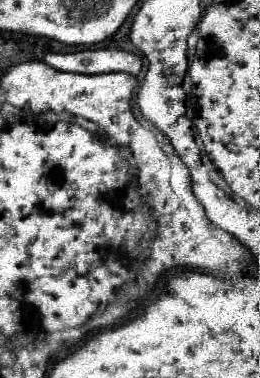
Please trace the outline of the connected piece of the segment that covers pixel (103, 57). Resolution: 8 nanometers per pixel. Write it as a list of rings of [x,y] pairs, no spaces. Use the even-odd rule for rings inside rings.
[[[95,49],[95,51],[79,51],[79,53],[47,53],[43,61],[57,71],[69,73],[85,73],[85,75],[99,75],[99,73],[129,73],[133,77],[141,71],[141,59],[133,53],[119,51],[119,49]]]

